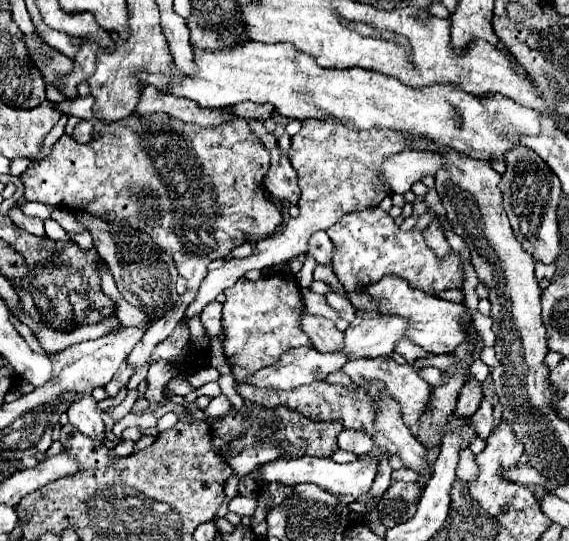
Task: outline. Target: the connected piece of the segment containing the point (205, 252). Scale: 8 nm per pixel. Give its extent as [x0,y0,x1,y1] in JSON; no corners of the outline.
[22,115,282,371]

